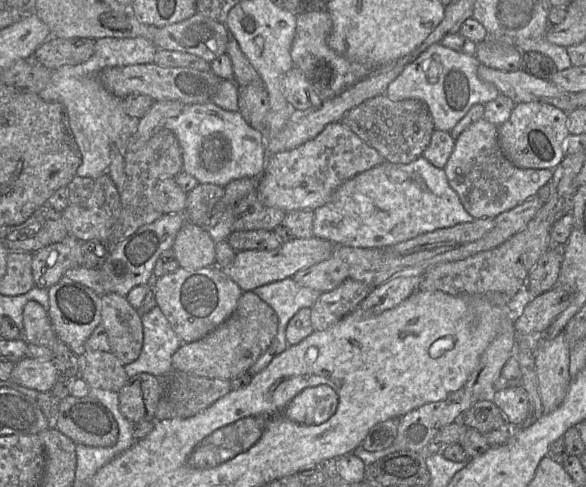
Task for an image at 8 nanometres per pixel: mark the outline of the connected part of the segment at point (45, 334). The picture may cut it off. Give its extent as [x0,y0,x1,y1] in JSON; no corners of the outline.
[22,301,58,348]

